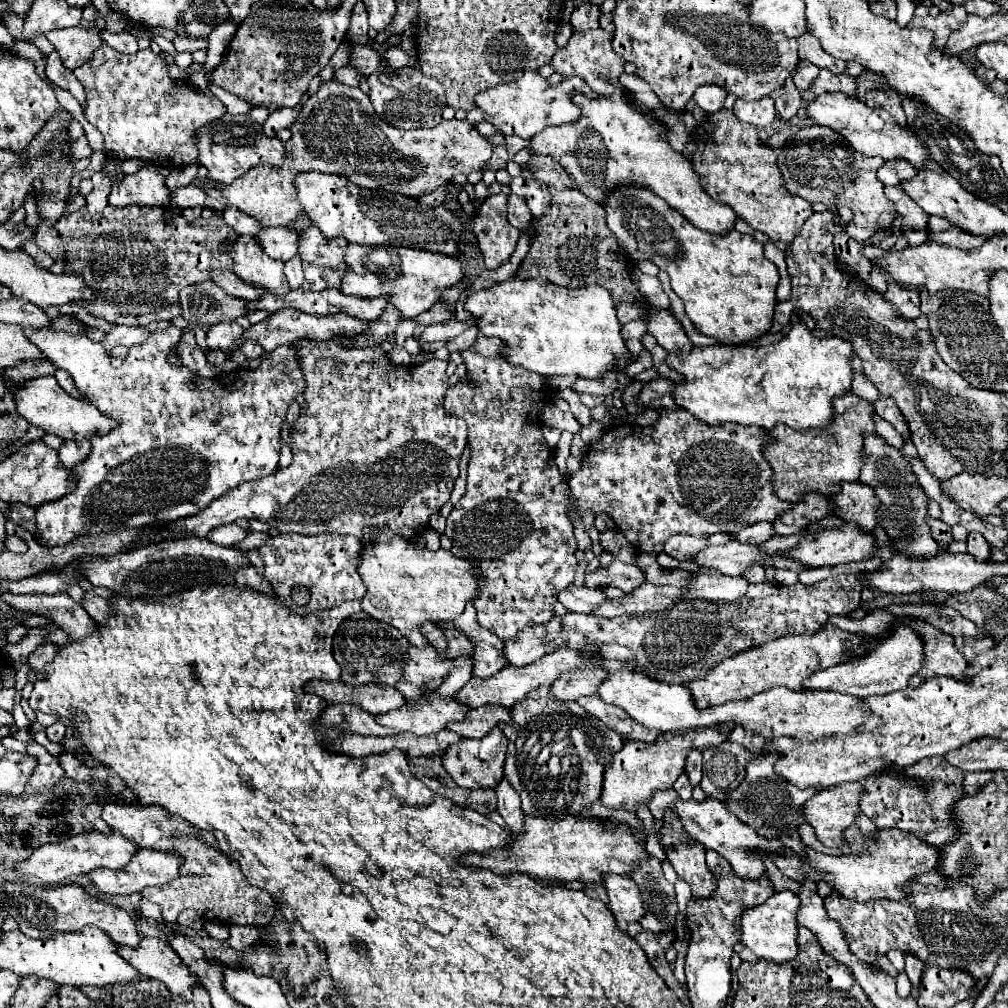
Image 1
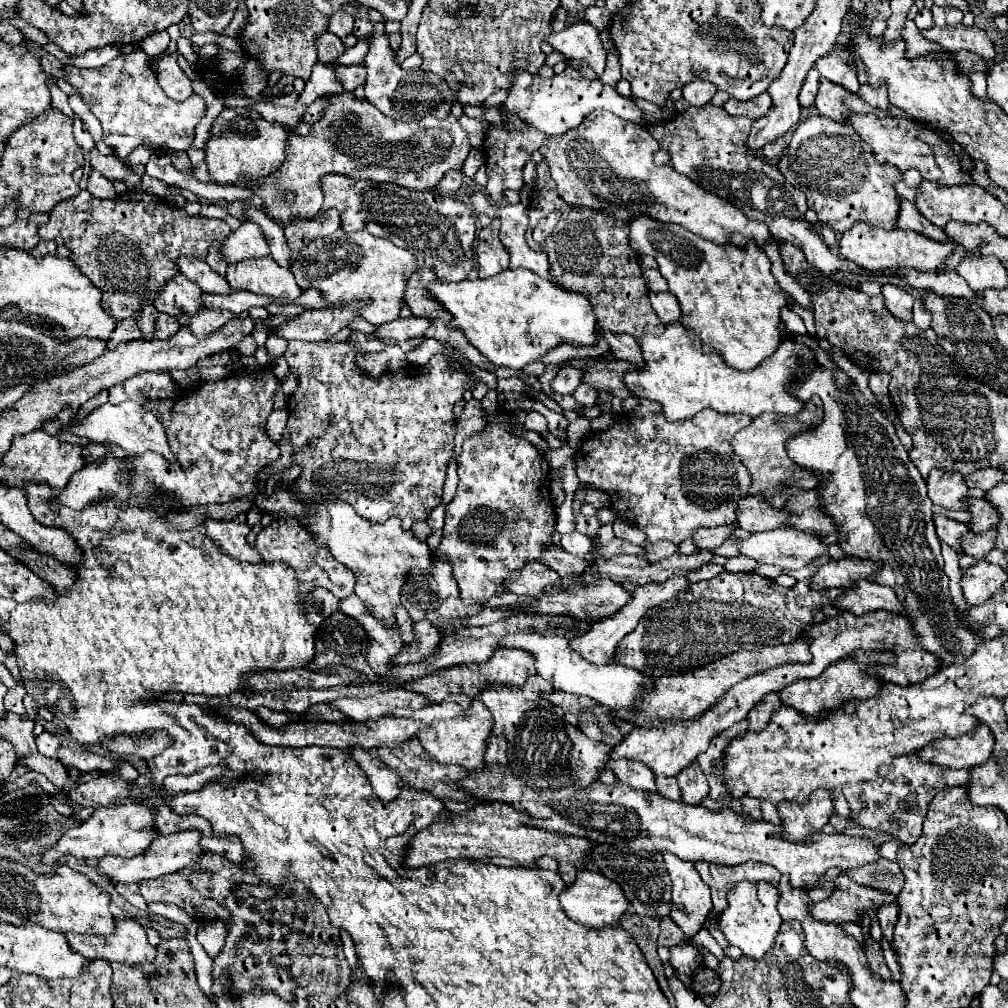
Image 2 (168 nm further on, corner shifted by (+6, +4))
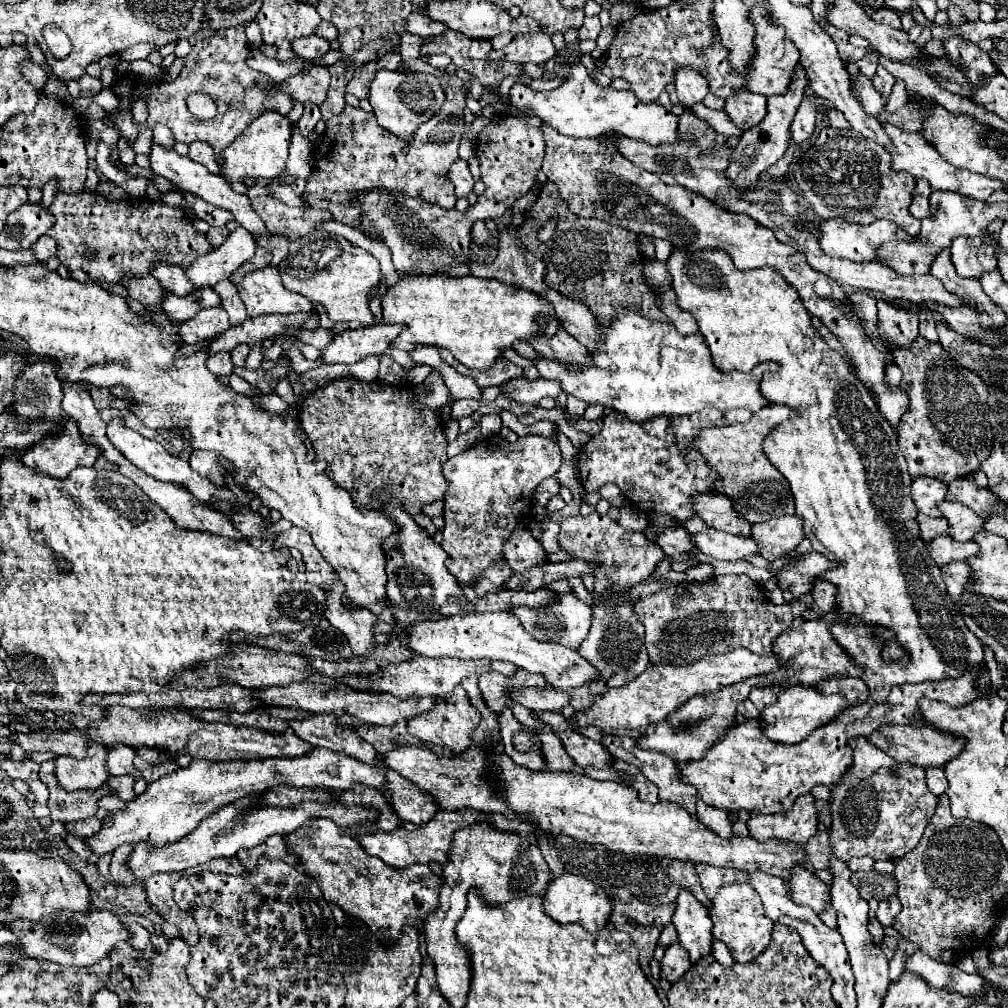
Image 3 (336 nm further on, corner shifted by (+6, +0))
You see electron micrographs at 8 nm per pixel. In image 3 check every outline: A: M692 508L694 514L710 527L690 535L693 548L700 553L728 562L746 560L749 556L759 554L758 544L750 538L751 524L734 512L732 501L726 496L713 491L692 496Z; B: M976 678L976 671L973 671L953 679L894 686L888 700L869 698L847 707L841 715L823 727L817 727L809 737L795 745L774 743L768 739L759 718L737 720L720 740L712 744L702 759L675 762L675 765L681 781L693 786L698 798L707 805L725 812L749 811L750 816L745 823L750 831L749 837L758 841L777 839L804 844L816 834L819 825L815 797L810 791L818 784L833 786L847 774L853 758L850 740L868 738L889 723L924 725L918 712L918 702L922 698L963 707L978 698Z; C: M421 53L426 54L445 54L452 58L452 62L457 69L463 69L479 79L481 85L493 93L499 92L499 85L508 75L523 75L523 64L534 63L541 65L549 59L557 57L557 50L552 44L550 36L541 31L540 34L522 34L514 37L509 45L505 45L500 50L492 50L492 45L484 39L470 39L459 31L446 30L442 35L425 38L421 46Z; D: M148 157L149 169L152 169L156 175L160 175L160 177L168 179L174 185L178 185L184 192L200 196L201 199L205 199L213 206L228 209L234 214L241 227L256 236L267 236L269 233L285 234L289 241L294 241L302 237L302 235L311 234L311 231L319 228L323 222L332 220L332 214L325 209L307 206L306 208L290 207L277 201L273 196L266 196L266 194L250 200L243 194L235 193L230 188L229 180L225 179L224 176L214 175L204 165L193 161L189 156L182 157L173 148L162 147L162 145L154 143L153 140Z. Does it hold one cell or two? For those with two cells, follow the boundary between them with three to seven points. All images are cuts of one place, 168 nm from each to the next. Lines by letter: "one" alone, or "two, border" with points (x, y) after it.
A: two, border (710, 528), (730, 533), (749, 536)
B: two, border (809, 794), (800, 795), (789, 809), (783, 811), (750, 812)
C: two, border (493, 50), (489, 54), (492, 59), (503, 59), (522, 64)
D: two, border (251, 200), (251, 208), (269, 232)

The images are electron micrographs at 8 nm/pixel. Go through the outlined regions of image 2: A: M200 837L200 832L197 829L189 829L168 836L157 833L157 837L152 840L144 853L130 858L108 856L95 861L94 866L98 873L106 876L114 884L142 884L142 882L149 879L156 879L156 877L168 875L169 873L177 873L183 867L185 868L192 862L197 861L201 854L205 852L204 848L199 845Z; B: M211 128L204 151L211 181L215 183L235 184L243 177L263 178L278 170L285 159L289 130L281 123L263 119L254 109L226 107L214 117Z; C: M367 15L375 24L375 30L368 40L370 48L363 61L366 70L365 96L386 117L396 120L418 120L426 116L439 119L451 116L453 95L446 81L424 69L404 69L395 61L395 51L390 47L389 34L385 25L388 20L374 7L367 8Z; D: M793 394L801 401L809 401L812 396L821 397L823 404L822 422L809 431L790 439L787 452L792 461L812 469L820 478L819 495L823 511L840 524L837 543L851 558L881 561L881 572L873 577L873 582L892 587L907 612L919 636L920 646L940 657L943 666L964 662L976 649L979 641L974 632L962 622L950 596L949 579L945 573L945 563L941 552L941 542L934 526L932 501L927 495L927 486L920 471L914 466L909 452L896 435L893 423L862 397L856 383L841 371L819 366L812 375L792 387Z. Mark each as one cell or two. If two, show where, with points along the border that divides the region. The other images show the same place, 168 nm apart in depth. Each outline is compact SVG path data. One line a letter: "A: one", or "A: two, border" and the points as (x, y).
A: one
B: one
C: one
D: one

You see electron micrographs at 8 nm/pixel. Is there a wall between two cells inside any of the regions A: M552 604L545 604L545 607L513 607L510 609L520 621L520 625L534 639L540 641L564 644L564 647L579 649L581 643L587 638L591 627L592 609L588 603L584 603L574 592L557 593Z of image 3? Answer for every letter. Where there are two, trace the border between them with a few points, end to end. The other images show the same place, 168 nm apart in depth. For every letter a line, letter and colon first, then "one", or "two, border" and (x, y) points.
A: one

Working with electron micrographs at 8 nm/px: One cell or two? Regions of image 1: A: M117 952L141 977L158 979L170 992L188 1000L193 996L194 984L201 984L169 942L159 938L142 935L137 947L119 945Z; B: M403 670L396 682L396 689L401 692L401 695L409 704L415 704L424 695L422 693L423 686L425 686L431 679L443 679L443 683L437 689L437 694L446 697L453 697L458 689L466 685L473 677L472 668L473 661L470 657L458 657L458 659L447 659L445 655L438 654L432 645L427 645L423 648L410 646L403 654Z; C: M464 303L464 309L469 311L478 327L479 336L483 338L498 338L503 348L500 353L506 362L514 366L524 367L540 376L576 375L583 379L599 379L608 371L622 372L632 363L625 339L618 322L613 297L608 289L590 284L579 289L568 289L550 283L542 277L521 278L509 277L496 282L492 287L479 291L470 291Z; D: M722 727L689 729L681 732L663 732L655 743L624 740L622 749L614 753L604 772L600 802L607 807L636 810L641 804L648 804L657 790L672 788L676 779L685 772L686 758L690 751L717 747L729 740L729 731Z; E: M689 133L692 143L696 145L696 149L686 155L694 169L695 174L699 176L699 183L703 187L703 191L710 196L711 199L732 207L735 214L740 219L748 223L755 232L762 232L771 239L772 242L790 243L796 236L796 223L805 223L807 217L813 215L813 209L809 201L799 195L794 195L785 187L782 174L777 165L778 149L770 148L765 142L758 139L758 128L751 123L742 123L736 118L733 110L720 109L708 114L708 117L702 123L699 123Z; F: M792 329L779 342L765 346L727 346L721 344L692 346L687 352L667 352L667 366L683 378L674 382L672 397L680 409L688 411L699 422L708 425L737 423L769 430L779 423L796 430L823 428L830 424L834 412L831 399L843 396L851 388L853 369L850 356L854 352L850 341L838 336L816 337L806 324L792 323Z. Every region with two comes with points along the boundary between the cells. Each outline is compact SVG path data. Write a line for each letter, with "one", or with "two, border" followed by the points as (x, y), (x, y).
A: one
B: one
C: one
D: one
E: one
F: one

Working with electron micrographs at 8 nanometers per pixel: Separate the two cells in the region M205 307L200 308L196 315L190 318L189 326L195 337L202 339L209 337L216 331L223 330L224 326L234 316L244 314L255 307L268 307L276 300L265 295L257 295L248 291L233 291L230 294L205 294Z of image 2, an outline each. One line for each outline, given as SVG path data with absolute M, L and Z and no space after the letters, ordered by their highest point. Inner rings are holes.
M233 291L230 294L205 294L202 302L207 309L226 310L233 313L235 316L244 314L249 309L255 307L268 307L276 300L268 298L265 295L257 295L248 291Z
M200 308L196 315L190 318L189 326L192 330L192 334L195 337L202 339L204 337L209 337L212 333L216 331L223 330L224 326L232 320L235 315L229 311Z

